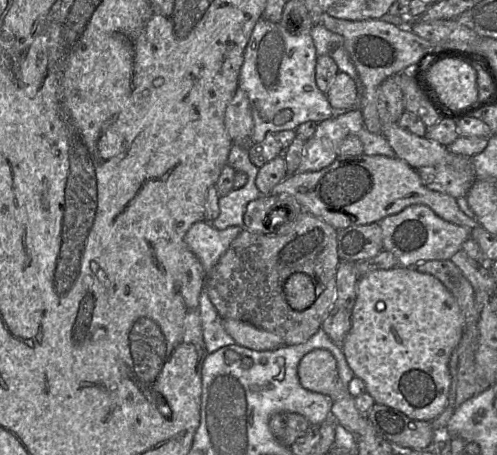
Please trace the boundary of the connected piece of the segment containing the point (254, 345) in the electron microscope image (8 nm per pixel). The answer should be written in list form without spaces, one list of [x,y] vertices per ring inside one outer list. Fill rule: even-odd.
[[[223,318],[223,326],[235,343],[252,350],[266,351],[284,346],[280,336],[245,322]]]

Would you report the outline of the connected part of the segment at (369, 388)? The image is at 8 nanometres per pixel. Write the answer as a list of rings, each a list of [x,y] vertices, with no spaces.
[[[396,266],[387,270],[371,271],[359,277],[356,302],[351,312],[351,328],[341,347],[354,376],[363,380],[366,392],[373,397],[375,403],[387,405],[415,420],[432,421],[447,406],[451,385],[448,363],[452,352],[460,343],[463,325],[464,319],[456,299],[438,278],[431,274],[418,271],[415,267]]]

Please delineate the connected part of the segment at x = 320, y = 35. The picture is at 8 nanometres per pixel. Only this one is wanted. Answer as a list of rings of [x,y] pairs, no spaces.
[[[320,23],[313,25],[310,34],[316,48],[317,56],[330,56],[337,64],[339,72],[348,74],[358,86],[360,86],[361,95],[359,76],[346,49],[344,48],[344,38],[339,34],[331,32]]]

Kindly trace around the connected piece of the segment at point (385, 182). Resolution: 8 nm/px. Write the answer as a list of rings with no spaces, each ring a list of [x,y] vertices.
[[[382,155],[338,156],[329,166],[313,172],[294,173],[278,183],[269,194],[291,195],[308,212],[337,230],[380,222],[414,204],[430,207],[439,217],[470,230],[479,224],[458,206],[457,198],[428,189],[417,170],[404,160]]]

